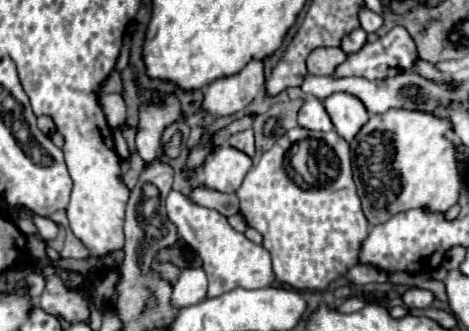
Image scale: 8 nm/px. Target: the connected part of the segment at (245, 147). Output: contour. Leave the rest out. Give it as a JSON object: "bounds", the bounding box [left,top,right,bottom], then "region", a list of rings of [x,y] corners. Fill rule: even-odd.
{"bounds":[227,129,255,157],"region":[[[245,129],[245,131],[239,131],[235,135],[231,135],[227,139],[227,143],[243,153],[247,153],[249,157],[255,155],[255,141],[253,141],[253,129]]]}

